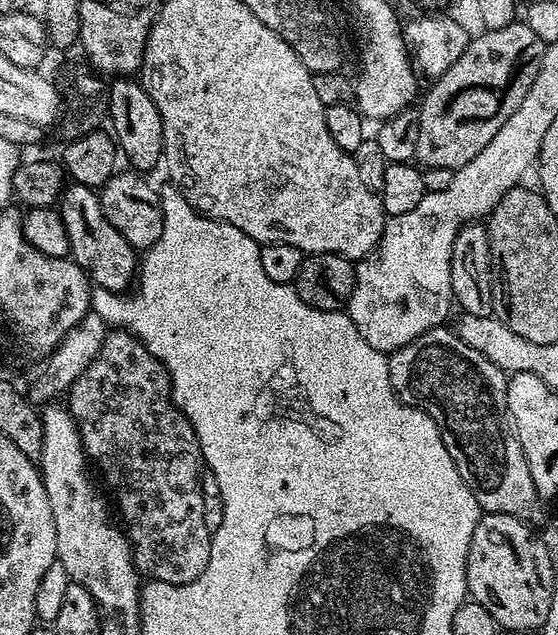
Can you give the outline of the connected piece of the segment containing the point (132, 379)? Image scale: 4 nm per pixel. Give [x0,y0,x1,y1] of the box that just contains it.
[68,329,210,583]

